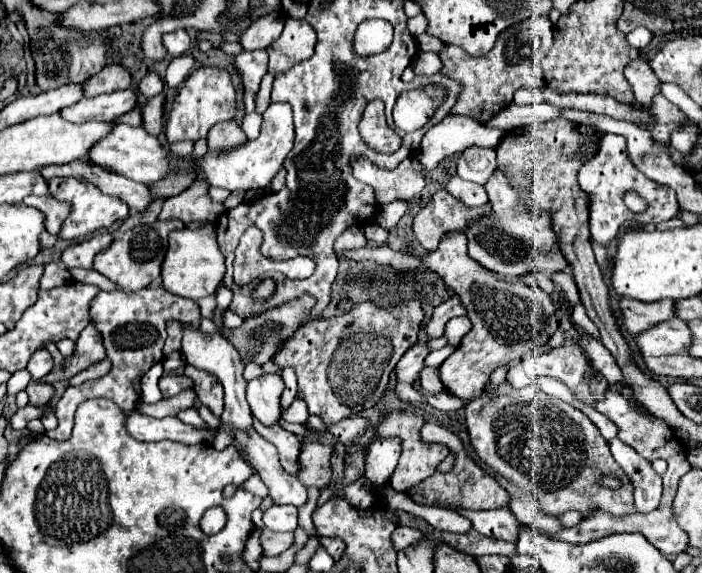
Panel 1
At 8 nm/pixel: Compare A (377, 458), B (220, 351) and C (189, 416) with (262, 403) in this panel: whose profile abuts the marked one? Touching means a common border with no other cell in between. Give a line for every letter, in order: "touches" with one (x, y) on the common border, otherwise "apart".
A: apart
B: touches (247, 400)
C: apart

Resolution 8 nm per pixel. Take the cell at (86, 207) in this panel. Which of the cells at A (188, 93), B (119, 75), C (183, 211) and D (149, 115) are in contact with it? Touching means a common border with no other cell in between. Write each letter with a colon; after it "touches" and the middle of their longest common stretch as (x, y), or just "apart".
A: apart
B: apart
C: apart
D: apart

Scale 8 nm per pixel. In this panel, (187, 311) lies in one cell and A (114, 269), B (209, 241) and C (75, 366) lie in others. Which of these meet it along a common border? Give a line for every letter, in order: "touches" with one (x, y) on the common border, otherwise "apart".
A: touches (133, 291)
B: touches (177, 295)
C: touches (101, 338)

